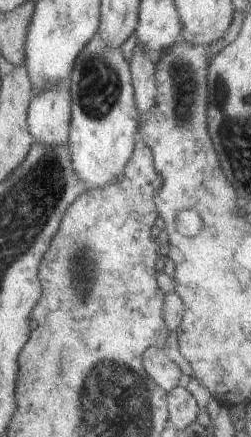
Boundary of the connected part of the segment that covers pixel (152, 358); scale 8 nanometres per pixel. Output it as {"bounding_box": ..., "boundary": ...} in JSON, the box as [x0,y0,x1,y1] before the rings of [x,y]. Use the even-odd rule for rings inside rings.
{"bounding_box":[143,347,182,393],"boundary":[[[151,347],[143,357],[143,365],[145,365],[149,377],[167,393],[177,387],[182,371],[168,353]]]}

